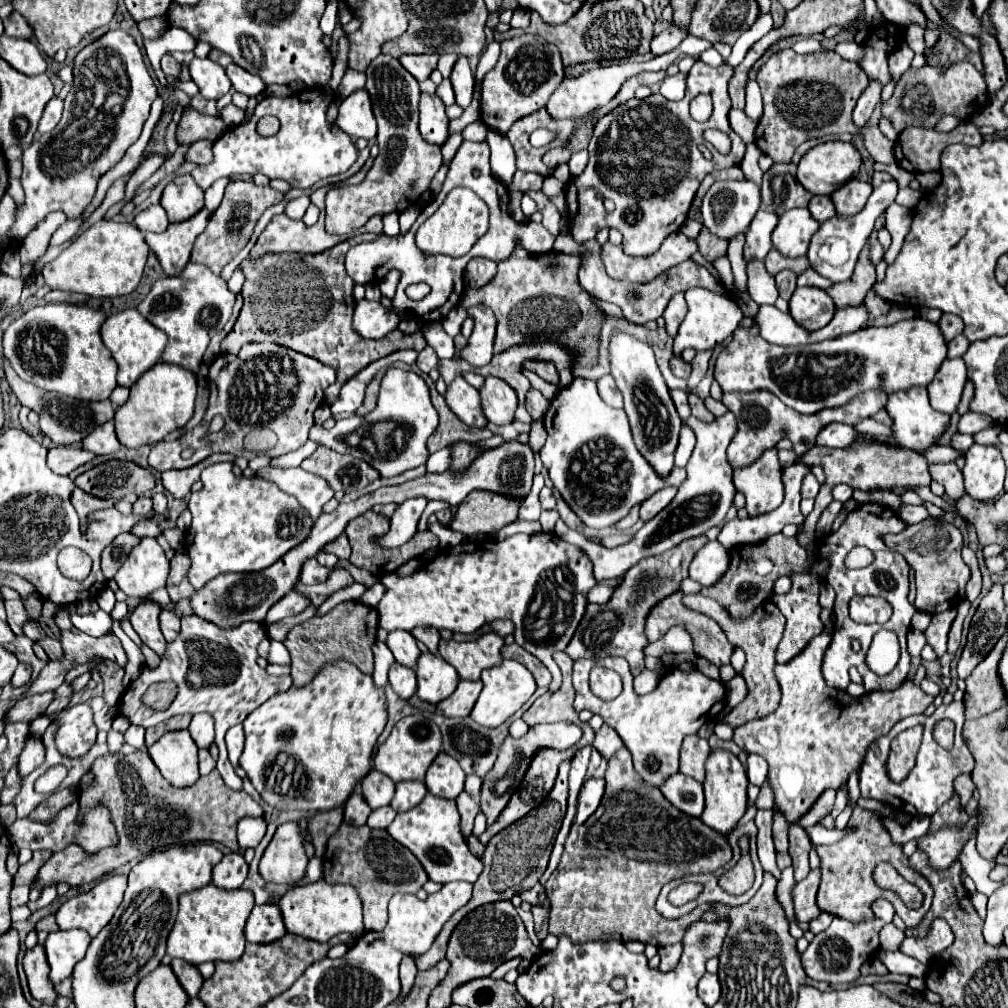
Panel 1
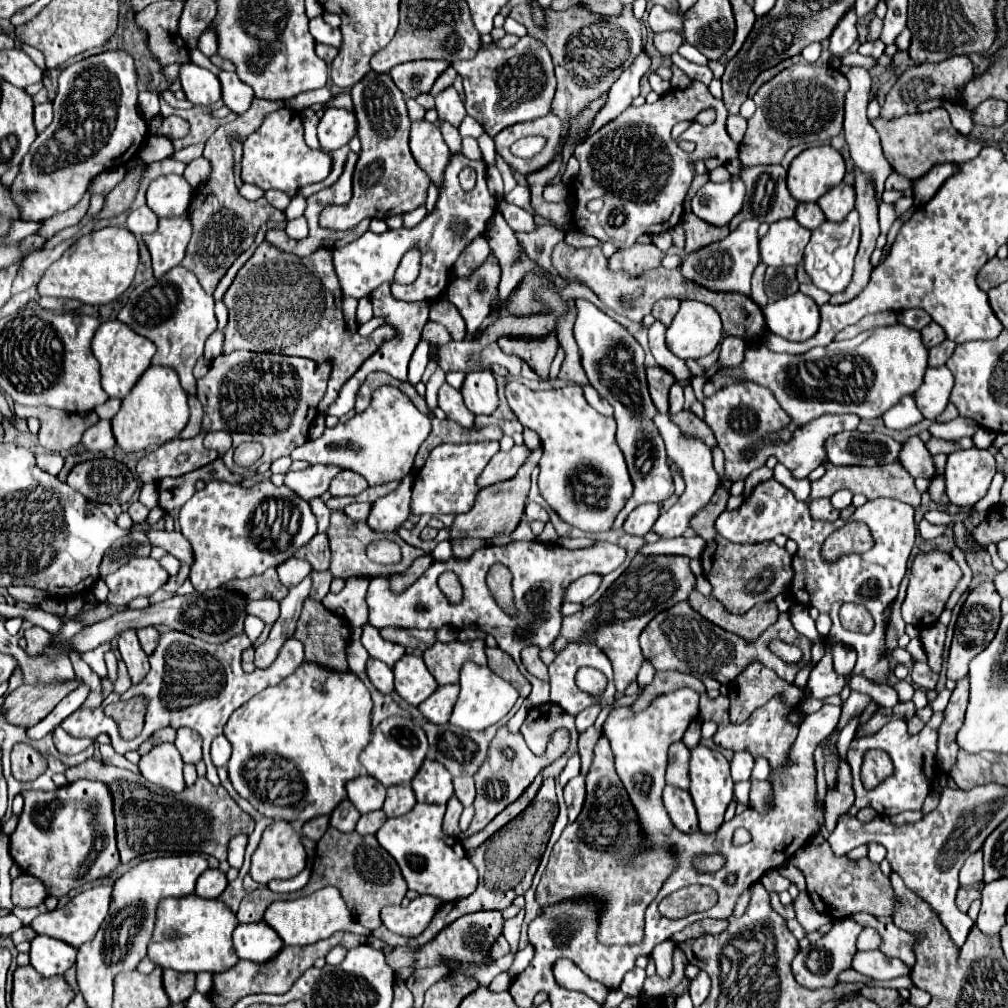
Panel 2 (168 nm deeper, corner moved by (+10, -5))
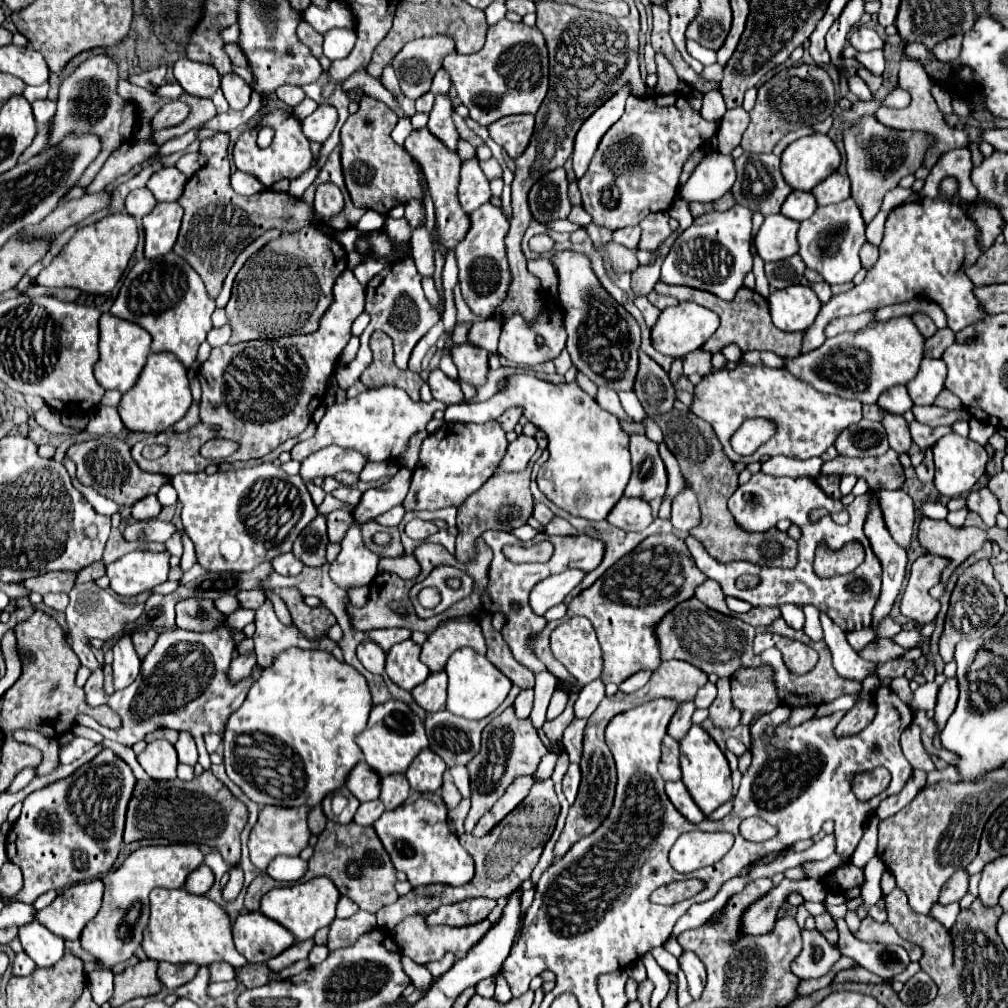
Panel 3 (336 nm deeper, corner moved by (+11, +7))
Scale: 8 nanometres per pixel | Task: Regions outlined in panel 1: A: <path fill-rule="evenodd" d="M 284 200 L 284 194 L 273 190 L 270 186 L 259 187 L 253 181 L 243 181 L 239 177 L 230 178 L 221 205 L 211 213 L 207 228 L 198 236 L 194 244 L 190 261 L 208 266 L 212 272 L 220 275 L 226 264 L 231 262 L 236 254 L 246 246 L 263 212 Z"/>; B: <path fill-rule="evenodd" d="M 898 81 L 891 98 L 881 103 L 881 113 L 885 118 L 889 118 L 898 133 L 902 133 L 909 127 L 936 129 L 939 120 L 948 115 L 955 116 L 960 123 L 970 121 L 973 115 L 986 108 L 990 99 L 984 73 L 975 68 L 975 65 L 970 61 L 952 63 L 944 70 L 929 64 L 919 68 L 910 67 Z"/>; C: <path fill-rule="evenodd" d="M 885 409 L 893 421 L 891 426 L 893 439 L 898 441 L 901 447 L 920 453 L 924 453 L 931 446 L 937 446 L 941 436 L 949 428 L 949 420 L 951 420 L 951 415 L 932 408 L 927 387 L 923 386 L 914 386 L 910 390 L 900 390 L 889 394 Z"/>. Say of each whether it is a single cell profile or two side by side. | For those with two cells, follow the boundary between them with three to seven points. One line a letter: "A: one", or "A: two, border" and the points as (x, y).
A: one
B: one
C: one

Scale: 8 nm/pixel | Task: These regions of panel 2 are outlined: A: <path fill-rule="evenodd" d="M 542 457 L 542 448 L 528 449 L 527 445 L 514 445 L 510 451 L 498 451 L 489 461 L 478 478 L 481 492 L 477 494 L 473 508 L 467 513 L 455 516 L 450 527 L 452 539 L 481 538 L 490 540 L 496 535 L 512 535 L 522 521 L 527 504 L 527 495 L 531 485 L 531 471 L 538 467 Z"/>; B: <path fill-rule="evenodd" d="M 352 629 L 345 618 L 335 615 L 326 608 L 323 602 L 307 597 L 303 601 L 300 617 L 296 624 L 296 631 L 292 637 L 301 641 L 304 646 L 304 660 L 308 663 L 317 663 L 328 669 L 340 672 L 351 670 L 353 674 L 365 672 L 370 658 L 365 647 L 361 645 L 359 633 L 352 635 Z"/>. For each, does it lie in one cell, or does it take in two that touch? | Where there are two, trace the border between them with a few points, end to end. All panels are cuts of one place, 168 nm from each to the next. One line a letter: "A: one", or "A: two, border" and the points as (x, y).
A: two, border (531, 450), (527, 460), (514, 476), (481, 488)
B: two, border (351, 634), (345, 648), (346, 663), (349, 669)

